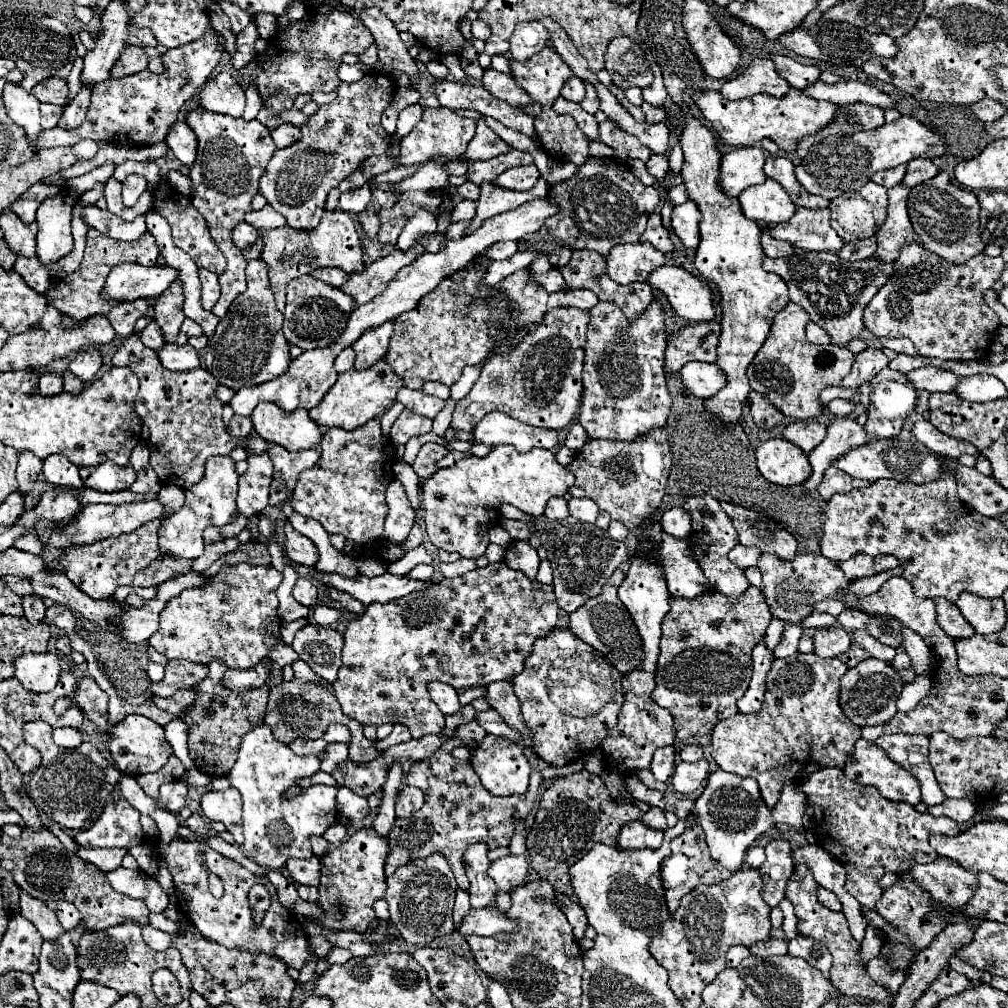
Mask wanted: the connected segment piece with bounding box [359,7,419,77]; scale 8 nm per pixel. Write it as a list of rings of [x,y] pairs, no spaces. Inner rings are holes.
[[[377,7],[361,9],[359,21],[363,25],[367,25],[371,35],[375,37],[375,43],[379,47],[379,61],[385,67],[389,67],[391,71],[395,71],[395,69],[405,71],[409,77],[419,73],[415,59],[409,55],[407,47],[399,39],[399,31],[395,29],[393,21],[389,21],[389,17],[385,17],[385,13],[381,13],[381,9],[377,9]]]

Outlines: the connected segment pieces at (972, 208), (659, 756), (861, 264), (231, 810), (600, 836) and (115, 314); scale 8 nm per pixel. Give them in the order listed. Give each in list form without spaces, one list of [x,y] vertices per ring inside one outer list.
[[[937,173],[933,179],[913,187],[909,193],[907,211],[915,233],[923,239],[925,247],[937,253],[939,257],[955,265],[961,265],[963,261],[969,261],[977,253],[983,253],[985,245],[981,243],[977,231],[977,213],[979,213],[977,195],[969,189],[953,185],[947,173]]]
[[[661,747],[653,755],[651,771],[657,781],[667,781],[673,773],[673,761],[675,761],[675,749],[673,747]]]
[[[799,249],[787,259],[763,257],[763,267],[771,273],[781,275],[783,281],[787,281],[789,299],[801,305],[811,315],[811,321],[831,335],[833,345],[845,347],[847,341],[859,337],[863,329],[863,309],[895,271],[895,261],[883,263],[877,261],[877,257],[843,261],[835,253],[813,253]]]
[[[229,787],[227,791],[207,791],[201,797],[201,811],[209,821],[221,821],[235,837],[237,845],[243,843],[241,795],[237,793],[237,789]]]
[[[589,771],[571,777],[559,777],[541,797],[535,823],[527,835],[527,853],[531,869],[557,891],[571,895],[569,867],[577,863],[595,843],[615,847],[617,835],[623,825],[639,819],[643,813],[635,805],[619,805],[609,799],[609,793],[599,779]]]
[[[131,301],[131,303],[119,303],[115,305],[105,317],[109,317],[109,323],[113,323],[113,329],[117,335],[121,337],[129,337],[133,335],[133,325],[135,325],[135,319],[143,317],[145,311],[147,311],[149,303],[147,301]]]

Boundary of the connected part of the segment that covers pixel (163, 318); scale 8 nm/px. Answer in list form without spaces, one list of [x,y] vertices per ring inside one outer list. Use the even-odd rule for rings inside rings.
[[[181,279],[173,281],[173,285],[169,285],[169,289],[165,293],[161,293],[161,297],[157,297],[153,301],[153,317],[157,321],[157,325],[163,331],[163,337],[167,343],[175,343],[181,323],[185,319],[183,315],[183,283]]]

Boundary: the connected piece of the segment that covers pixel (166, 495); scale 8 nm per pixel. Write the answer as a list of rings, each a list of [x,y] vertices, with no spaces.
[[[163,485],[163,489],[159,491],[157,497],[159,497],[159,501],[161,501],[163,505],[169,507],[169,513],[167,513],[165,517],[169,517],[169,515],[173,515],[175,511],[179,511],[179,509],[183,507],[183,503],[185,503],[185,493],[183,493],[179,487]]]

